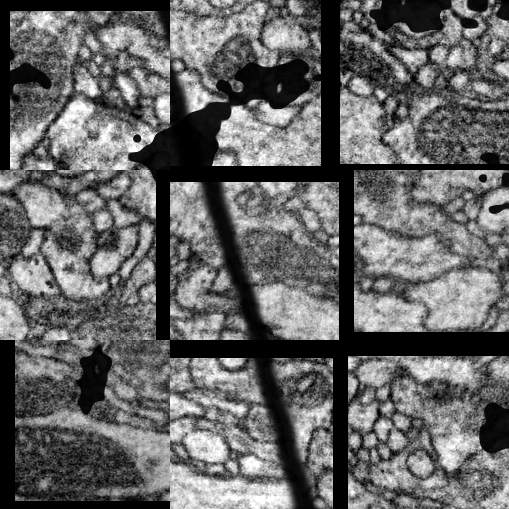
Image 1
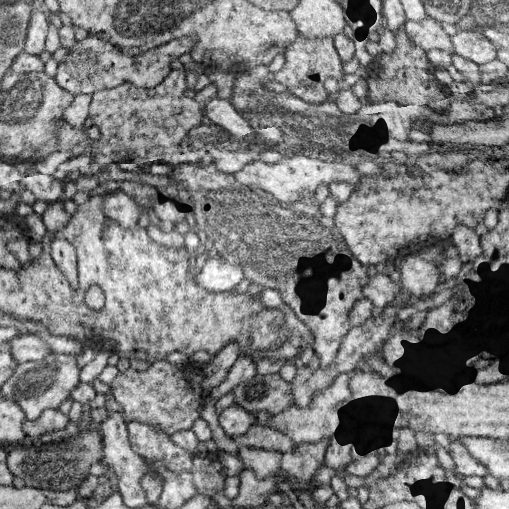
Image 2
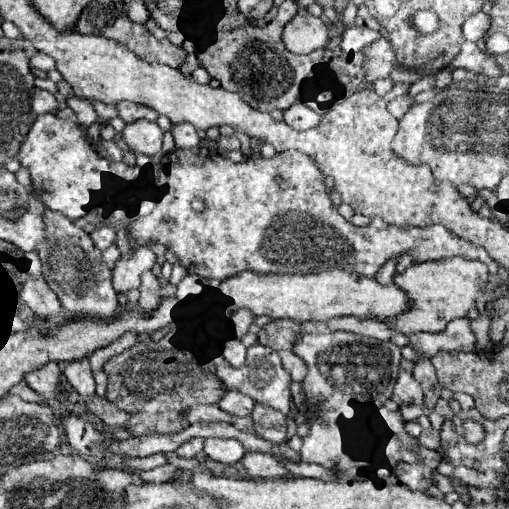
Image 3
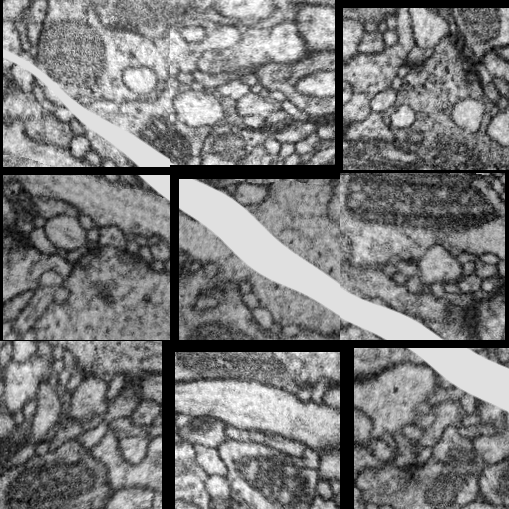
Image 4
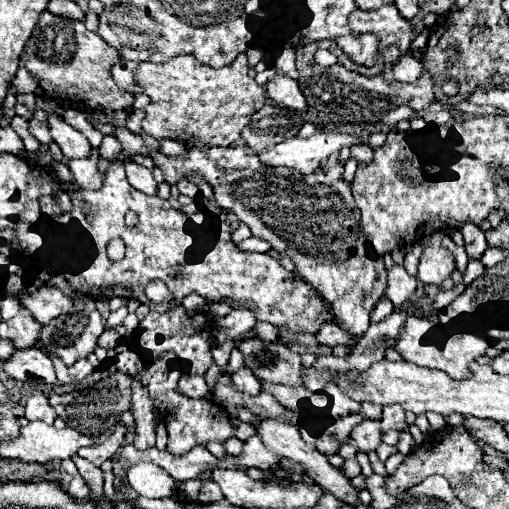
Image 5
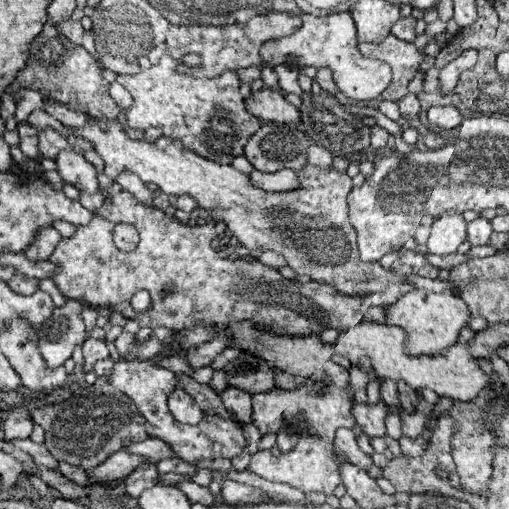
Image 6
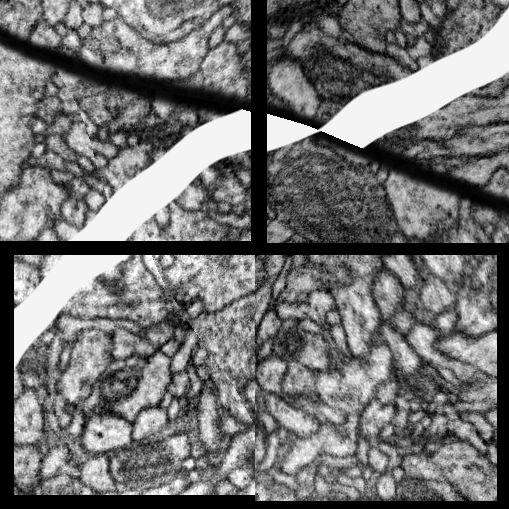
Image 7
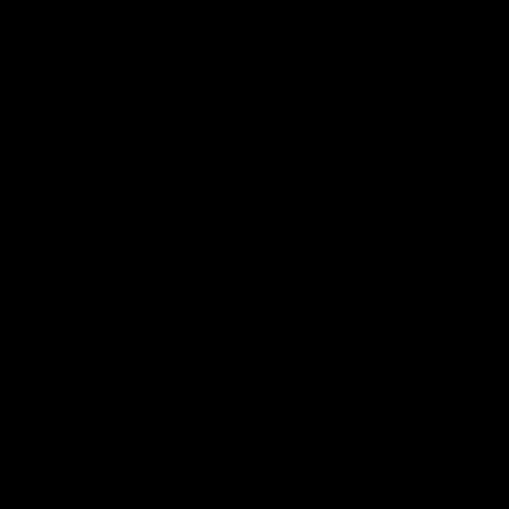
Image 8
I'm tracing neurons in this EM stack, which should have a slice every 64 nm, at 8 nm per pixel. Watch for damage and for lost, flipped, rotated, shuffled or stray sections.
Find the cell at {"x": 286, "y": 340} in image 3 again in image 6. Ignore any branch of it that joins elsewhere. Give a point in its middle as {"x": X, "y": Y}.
{"x": 254, "y": 375}

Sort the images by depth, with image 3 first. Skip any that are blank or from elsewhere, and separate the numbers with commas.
3, 4, 1, 6, 5, 2, 7

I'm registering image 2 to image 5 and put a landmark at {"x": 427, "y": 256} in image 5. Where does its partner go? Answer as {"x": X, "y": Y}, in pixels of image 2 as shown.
{"x": 418, "y": 266}

